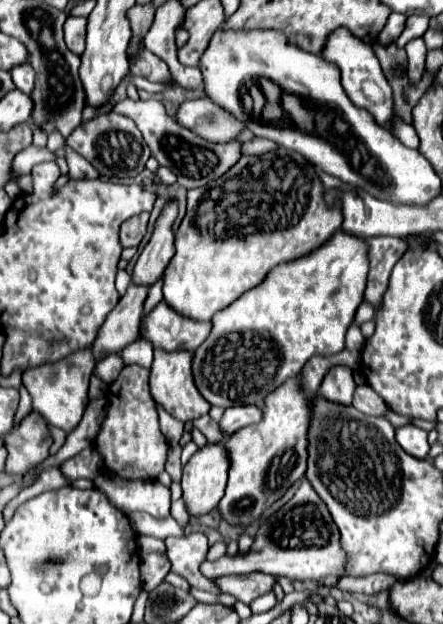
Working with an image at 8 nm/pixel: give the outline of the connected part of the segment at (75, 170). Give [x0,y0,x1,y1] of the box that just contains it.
[65,145,99,181]

